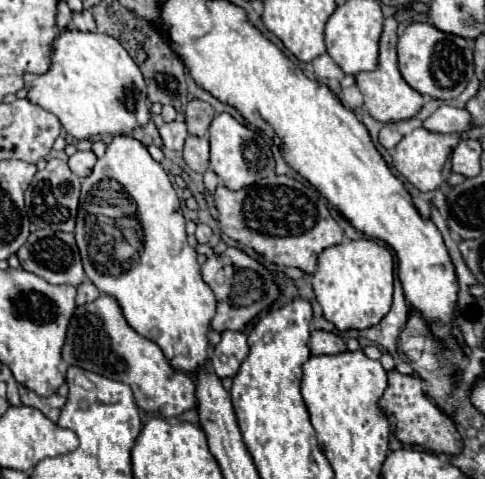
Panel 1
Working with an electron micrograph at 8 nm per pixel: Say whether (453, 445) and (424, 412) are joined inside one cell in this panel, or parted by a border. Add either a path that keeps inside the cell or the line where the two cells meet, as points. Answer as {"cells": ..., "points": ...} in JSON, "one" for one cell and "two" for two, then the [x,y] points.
{"cells":"one","points":[[443,425]]}

